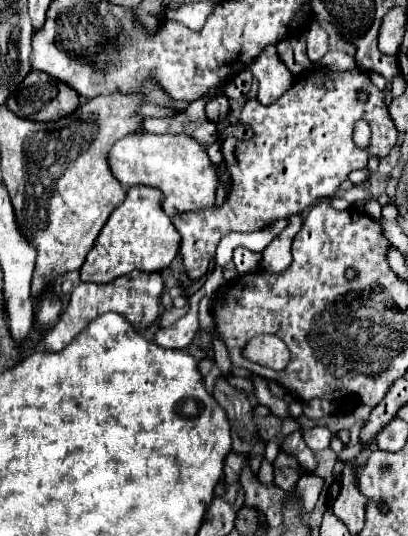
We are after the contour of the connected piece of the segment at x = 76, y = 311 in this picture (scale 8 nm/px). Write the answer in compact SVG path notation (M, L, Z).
M133 271L129 275L117 277L111 283L79 283L73 293L67 309L63 311L59 323L41 339L43 347L47 351L61 351L65 349L93 319L97 319L103 313L119 313L123 315L135 329L149 327L157 315L159 315L159 297L163 291L163 279L159 273L143 273Z

